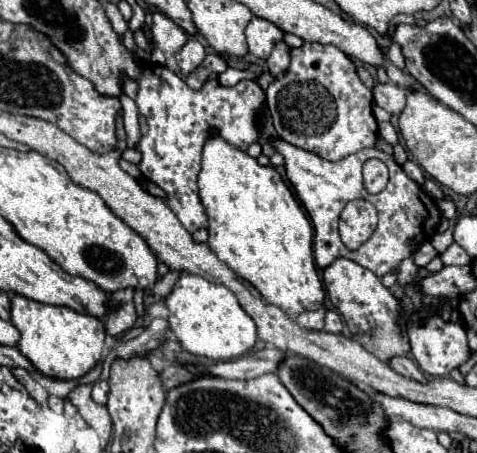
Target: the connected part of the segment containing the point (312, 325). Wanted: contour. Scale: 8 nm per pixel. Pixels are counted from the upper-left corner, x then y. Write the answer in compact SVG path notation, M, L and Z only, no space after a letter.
M325 308L305 310L297 316L297 324L305 330L323 330L323 318L325 318Z

